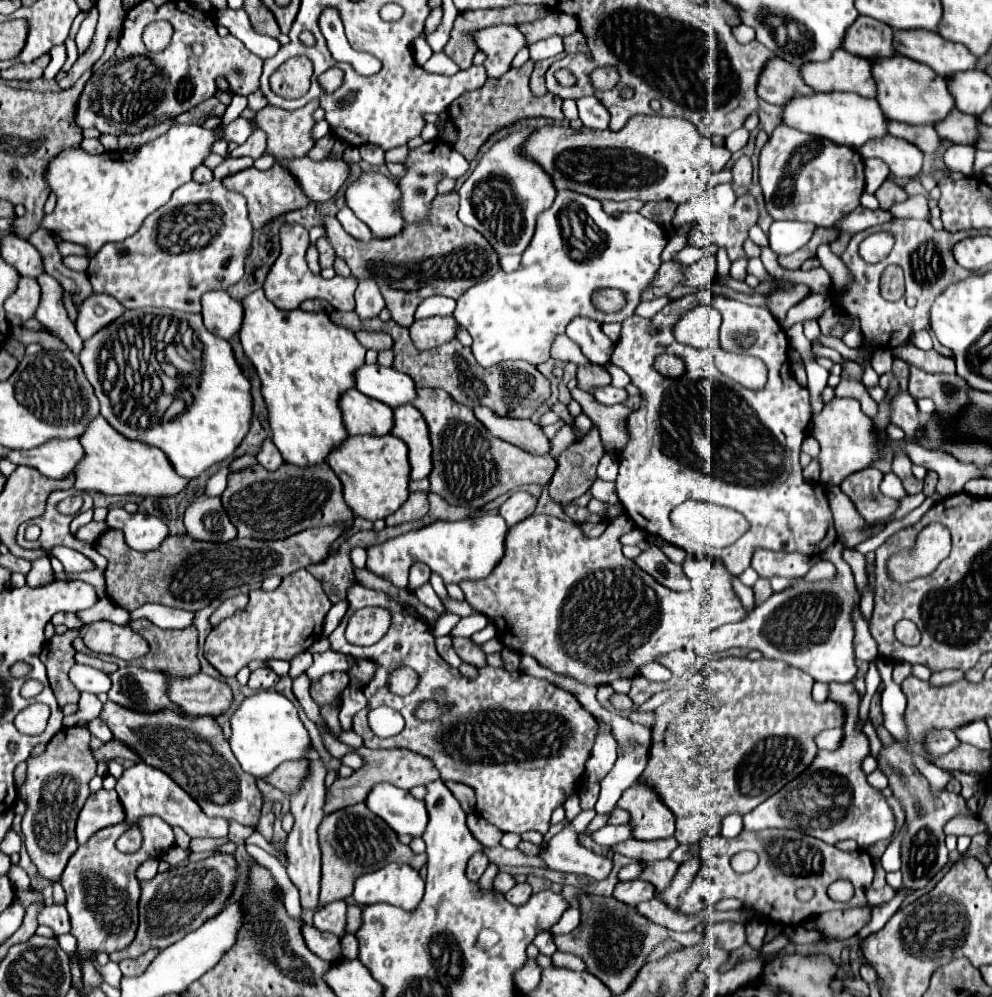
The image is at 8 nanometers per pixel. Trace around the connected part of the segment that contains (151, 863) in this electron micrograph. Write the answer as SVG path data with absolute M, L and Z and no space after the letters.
M149 858L147 862L143 862L139 868L137 868L137 880L143 882L143 880L151 880L155 874L157 874L157 866L159 866L159 860L153 860Z

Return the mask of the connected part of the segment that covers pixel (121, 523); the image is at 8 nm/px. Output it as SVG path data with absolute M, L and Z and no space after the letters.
M115 506L109 510L107 516L109 528L119 528L125 534L125 542L129 548L139 552L157 550L161 542L169 536L167 524L151 514L129 514L127 510Z

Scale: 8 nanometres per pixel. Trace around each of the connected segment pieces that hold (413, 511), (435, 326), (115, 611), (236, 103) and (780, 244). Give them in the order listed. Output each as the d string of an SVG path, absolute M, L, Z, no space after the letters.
M411 492L405 506L401 506L401 510L397 510L395 514L391 514L387 520L387 526L397 526L409 520L417 520L421 516L427 514L429 510L429 502L427 502L427 494L429 492Z
M435 316L427 320L417 320L411 324L411 340L419 350L429 350L445 344L457 336L457 320L453 316Z
M99 598L93 608L79 612L79 616L83 618L85 624L97 622L97 620L107 620L107 622L113 622L117 626L123 626L123 624L129 624L129 620L131 620L129 612L111 604L109 598Z
M233 96L233 102L227 106L227 112L223 114L223 124L221 126L225 126L225 124L229 124L231 120L235 120L243 110L245 110L245 106L247 106L247 98L243 98L243 96Z
M775 220L769 230L769 246L777 256L793 254L795 250L803 248L809 242L815 228L817 226L807 224L807 222Z

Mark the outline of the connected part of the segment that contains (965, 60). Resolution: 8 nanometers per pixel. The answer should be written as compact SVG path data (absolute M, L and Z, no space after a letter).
M897 30L893 34L897 54L927 64L941 76L975 68L975 56L961 44L949 42L929 30Z

